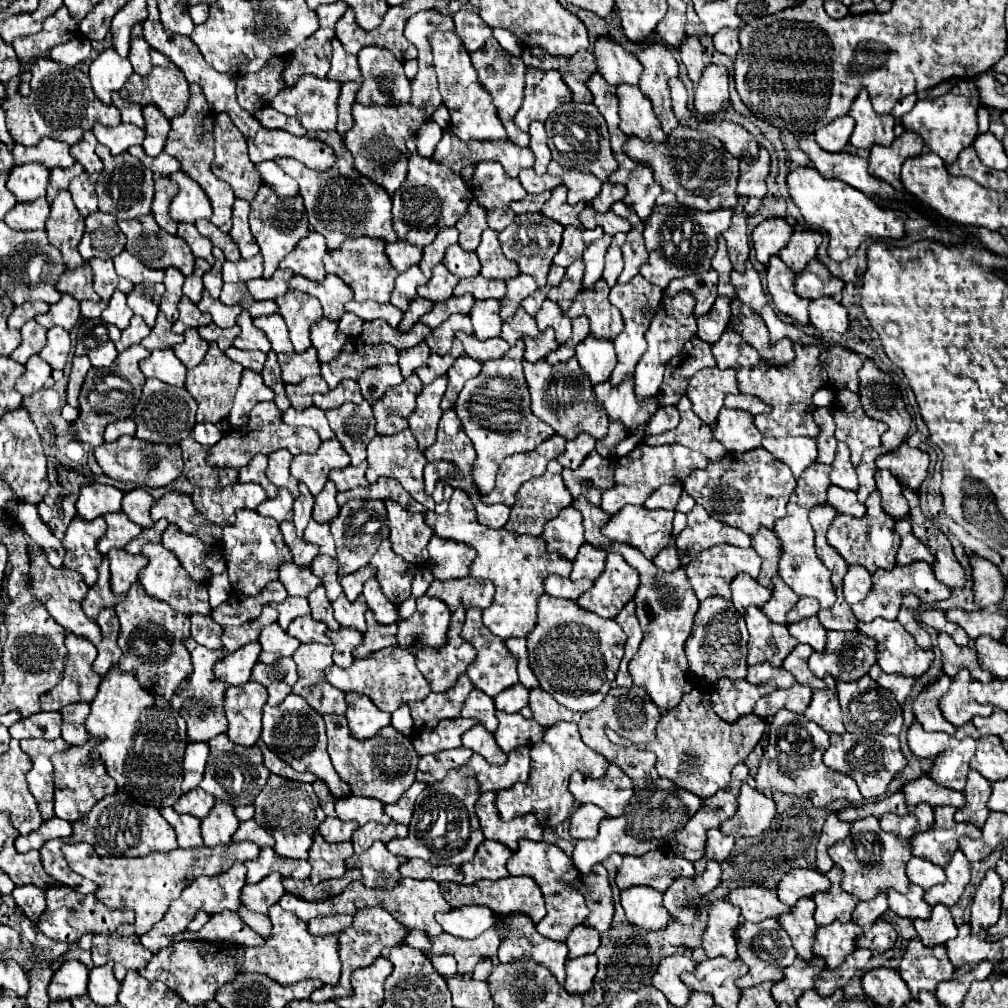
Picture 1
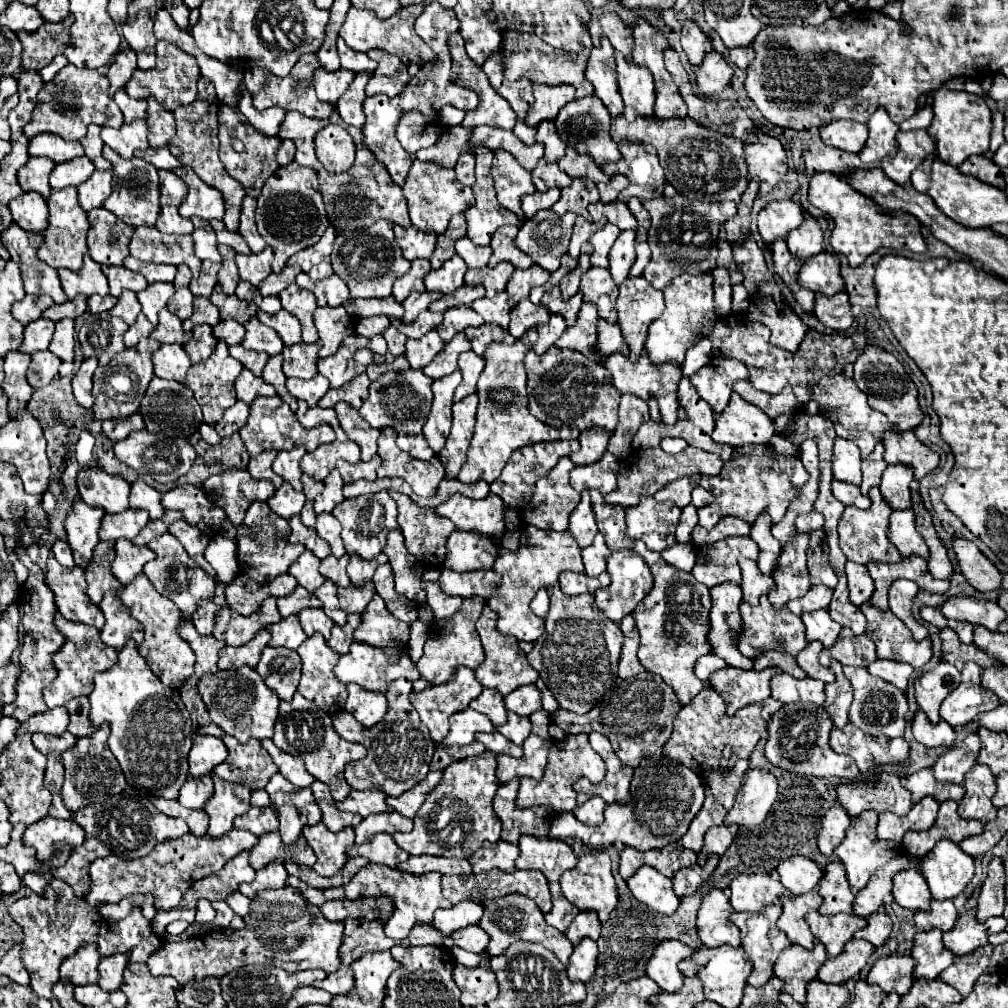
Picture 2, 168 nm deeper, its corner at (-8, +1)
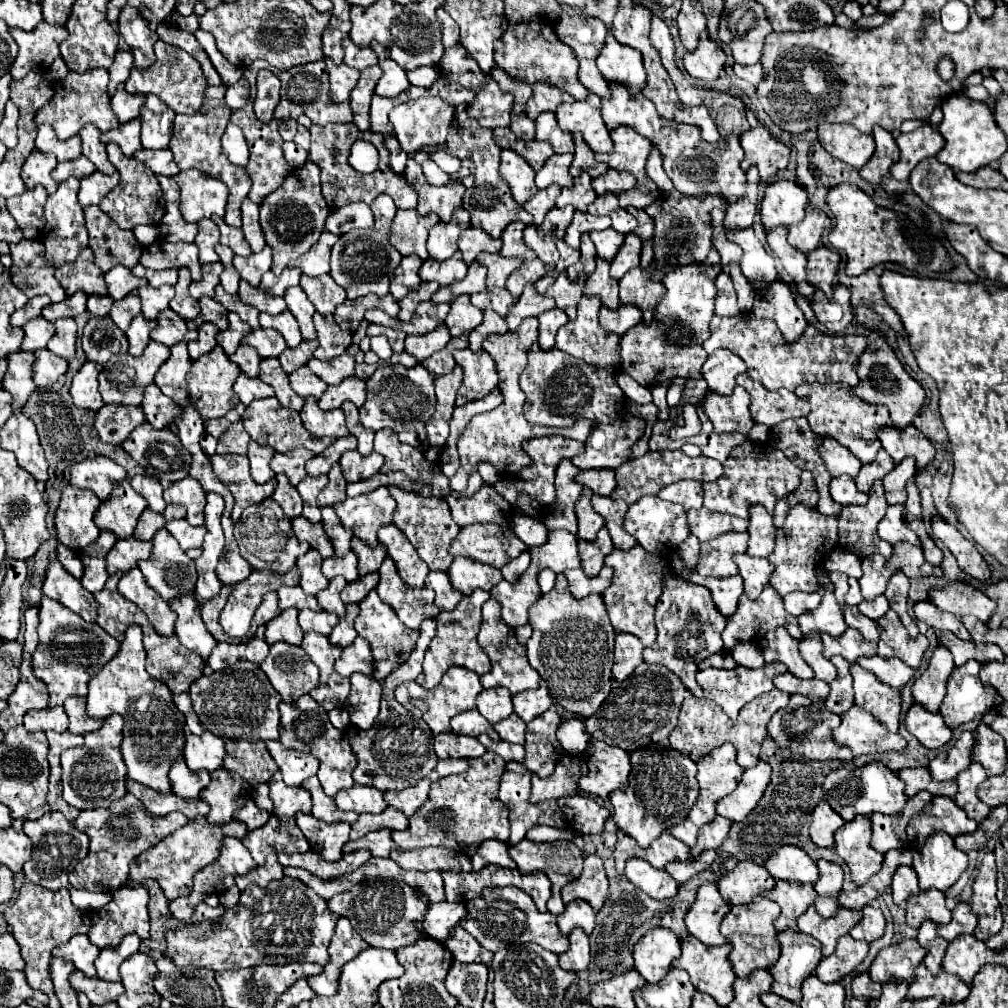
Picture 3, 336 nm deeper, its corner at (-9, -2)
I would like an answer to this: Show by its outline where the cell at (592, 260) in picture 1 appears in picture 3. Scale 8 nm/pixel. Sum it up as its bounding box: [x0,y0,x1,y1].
[591,228,623,262]

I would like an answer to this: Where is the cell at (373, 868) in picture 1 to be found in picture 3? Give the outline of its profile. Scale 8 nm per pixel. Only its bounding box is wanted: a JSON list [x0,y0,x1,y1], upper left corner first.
[365,830,397,858]

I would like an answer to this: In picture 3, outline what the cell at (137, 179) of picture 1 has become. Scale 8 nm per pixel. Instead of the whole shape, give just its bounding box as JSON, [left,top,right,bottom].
[99,144,163,230]

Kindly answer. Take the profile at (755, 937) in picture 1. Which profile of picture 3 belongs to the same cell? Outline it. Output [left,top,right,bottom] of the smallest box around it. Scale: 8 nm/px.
[721,896,781,978]

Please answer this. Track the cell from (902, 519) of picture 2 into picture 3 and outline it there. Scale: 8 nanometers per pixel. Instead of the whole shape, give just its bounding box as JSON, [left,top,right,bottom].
[877,504,921,546]

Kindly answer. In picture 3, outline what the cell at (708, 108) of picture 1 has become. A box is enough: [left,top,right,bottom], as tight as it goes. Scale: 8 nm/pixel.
[683,38,725,82]

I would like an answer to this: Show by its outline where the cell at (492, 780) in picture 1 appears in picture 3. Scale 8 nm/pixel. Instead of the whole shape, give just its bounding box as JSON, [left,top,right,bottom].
[523,710,565,778]

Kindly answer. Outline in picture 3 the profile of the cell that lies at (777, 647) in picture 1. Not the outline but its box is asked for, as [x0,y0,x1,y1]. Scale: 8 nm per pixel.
[723,586,803,650]

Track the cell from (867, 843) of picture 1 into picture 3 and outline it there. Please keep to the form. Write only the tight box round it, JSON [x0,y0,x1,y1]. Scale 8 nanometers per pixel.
[835,816,885,886]

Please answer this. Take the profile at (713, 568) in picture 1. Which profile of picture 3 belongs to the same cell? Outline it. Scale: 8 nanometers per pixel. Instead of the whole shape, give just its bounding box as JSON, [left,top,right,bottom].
[697,532,747,578]

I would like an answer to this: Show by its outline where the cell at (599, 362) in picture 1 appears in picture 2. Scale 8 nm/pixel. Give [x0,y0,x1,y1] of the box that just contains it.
[598,319,628,357]

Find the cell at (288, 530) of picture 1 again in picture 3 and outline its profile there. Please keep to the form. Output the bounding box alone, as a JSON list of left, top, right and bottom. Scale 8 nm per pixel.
[291,516,333,558]

